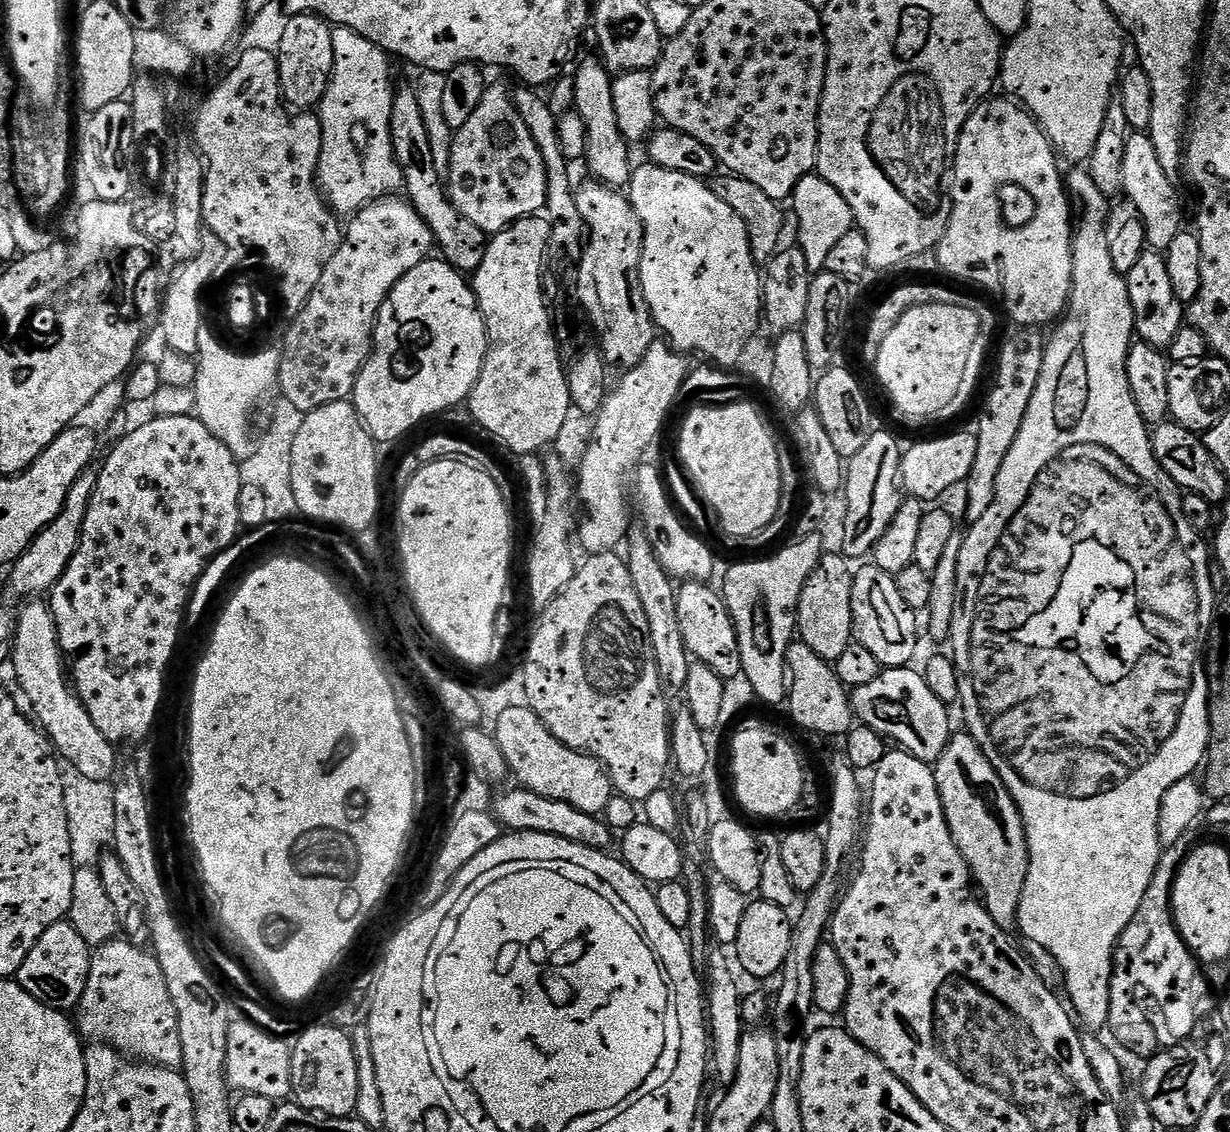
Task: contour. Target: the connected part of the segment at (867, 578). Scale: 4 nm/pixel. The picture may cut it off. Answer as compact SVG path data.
M867 566L855 573L852 577L852 634L855 643L866 646L874 658L878 658L881 669L885 668L907 668L913 663L916 656L916 620L917 613L902 602L902 597L898 594L896 577L886 574L881 568Z

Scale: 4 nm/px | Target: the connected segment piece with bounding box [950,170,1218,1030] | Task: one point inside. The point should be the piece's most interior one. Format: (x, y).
(1084, 599)

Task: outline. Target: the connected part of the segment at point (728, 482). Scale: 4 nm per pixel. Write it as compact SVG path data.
M728 402L723 406L696 406L693 412L684 420L684 425L680 428L680 460L684 463L684 468L688 471L688 476L692 479L694 487L700 491L700 496L706 503L712 507L714 515L720 519L720 524L732 536L752 536L759 537L766 526L770 526L770 522L774 522L774 518L780 515L780 495L782 494L782 474L778 470L778 443L777 437L772 437L770 429L764 425L762 417L756 413L756 408L752 404L740 404L741 402Z

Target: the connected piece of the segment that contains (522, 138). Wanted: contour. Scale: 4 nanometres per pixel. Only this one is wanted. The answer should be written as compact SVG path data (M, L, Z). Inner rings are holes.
M496 84L485 87L478 108L467 119L466 124L454 132L452 153L446 164L446 191L452 205L478 230L486 234L504 231L511 224L516 224L528 216L534 216L545 211L547 202L547 172L543 164L542 154L535 145L534 138L526 128L525 122L519 116L513 93Z

